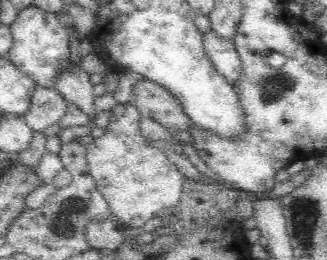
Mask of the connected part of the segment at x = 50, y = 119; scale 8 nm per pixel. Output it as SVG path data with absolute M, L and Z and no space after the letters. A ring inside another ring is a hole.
M36 85L23 119L37 135L45 135L64 117L67 103L58 90Z

